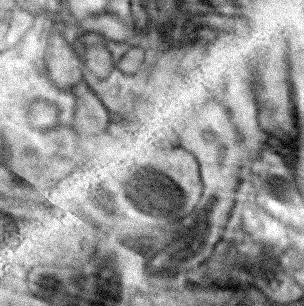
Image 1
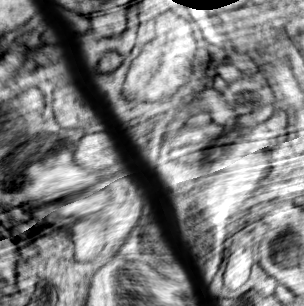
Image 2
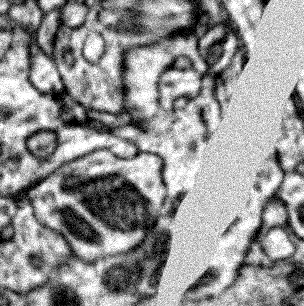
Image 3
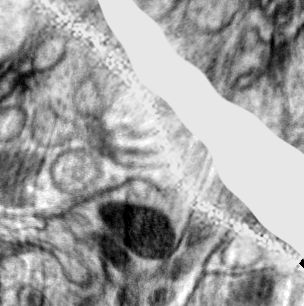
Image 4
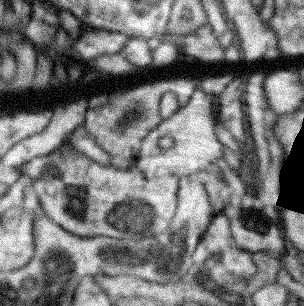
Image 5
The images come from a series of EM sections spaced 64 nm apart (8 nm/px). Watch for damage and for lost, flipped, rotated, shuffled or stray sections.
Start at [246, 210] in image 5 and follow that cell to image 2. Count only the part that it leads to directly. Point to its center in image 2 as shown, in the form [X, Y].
[284, 244]

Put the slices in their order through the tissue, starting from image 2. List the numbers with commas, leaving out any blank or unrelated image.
2, 4, 3, 1, 5

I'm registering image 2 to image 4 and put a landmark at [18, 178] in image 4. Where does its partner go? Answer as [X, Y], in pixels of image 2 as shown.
[28, 158]

